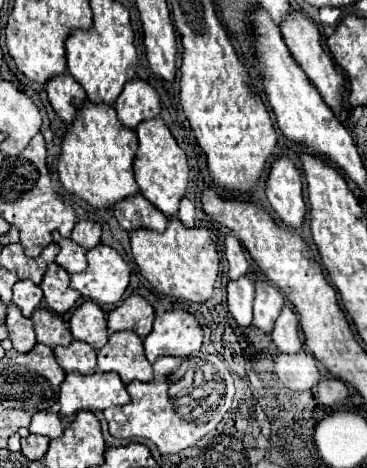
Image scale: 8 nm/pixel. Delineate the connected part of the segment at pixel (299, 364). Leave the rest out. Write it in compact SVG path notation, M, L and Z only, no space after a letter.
M299 351L297 355L279 353L275 359L275 373L291 391L315 391L321 381L317 361L307 351Z

